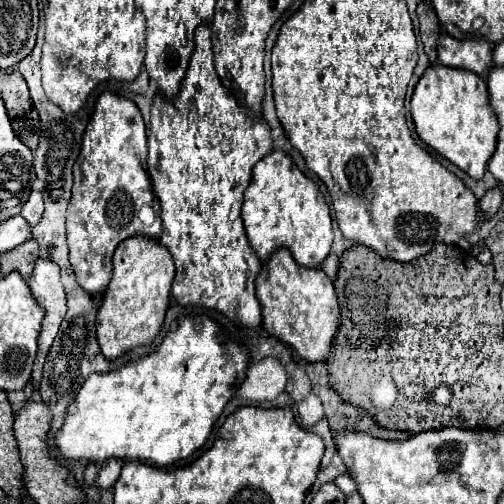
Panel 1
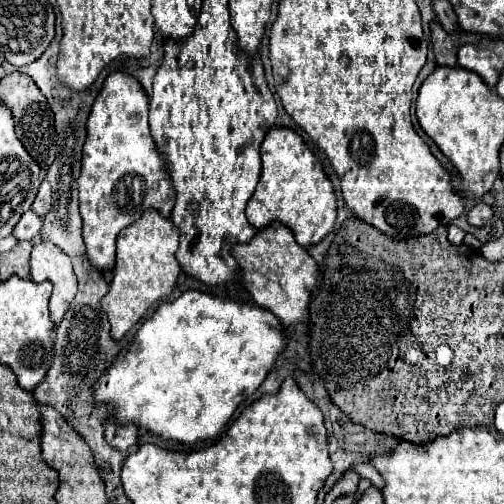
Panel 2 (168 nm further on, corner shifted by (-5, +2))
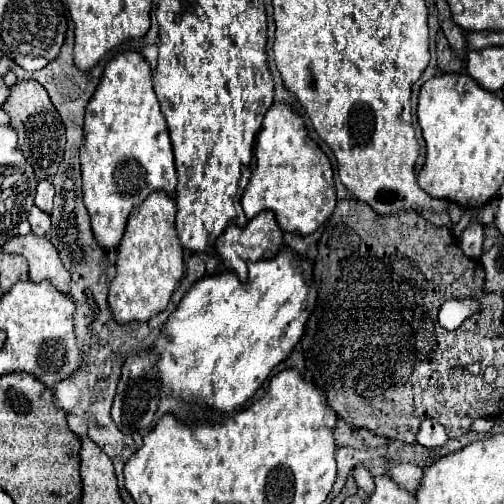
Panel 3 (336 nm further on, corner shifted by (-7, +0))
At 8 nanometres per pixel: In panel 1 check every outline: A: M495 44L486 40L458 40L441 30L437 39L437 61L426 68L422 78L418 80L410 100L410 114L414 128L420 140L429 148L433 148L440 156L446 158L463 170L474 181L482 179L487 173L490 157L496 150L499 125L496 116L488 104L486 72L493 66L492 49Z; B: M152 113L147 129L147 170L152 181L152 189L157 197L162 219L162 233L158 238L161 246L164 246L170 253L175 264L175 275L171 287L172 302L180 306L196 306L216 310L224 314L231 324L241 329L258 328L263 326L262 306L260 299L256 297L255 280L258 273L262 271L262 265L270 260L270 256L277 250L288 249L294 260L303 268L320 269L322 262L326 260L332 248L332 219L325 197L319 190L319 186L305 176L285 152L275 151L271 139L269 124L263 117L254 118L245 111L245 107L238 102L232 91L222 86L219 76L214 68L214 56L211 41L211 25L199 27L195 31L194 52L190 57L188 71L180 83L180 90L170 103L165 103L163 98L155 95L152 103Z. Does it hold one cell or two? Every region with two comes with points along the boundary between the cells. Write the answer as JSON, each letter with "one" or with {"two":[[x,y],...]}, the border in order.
{"A":{"two":[[439,64],[460,67],[485,76]]},"B":{"two":[[273,151],[253,166],[251,180],[245,188],[240,210],[247,242],[261,265]]}}

